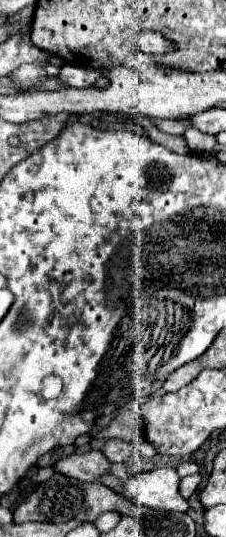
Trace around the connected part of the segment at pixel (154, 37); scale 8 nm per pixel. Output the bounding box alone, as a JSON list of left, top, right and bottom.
[135,31,173,53]

